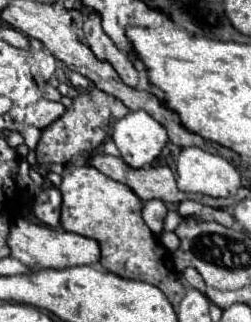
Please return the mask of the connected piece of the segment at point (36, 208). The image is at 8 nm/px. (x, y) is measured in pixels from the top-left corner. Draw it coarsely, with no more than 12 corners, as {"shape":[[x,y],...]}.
{"shape":[[37,191],[33,213],[43,225],[57,227],[61,191]]}

